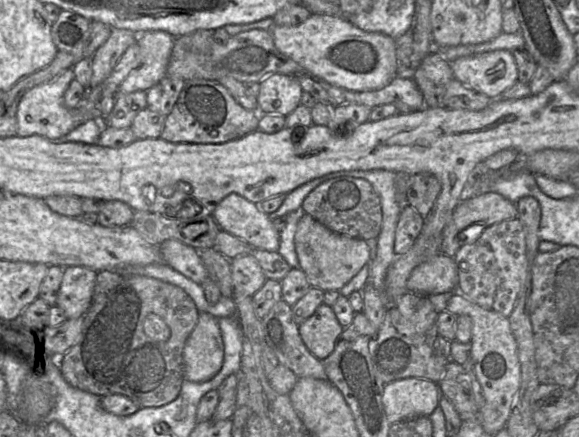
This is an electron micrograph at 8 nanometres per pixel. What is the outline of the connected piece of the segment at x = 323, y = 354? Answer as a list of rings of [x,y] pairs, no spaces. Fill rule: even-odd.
[[[324,303],[299,325],[299,334],[305,346],[321,361],[334,351],[343,330],[332,307]]]

